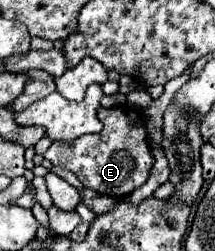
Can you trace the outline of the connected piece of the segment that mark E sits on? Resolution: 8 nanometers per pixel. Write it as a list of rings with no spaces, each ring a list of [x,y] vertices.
[[[125,105],[111,107],[111,109],[101,107],[97,117],[103,123],[101,133],[83,135],[73,143],[55,141],[43,157],[49,159],[55,167],[75,173],[77,179],[87,189],[93,189],[97,193],[111,195],[111,197],[127,197],[147,181],[155,161],[149,147],[149,139],[147,139],[145,119],[137,111]]]

